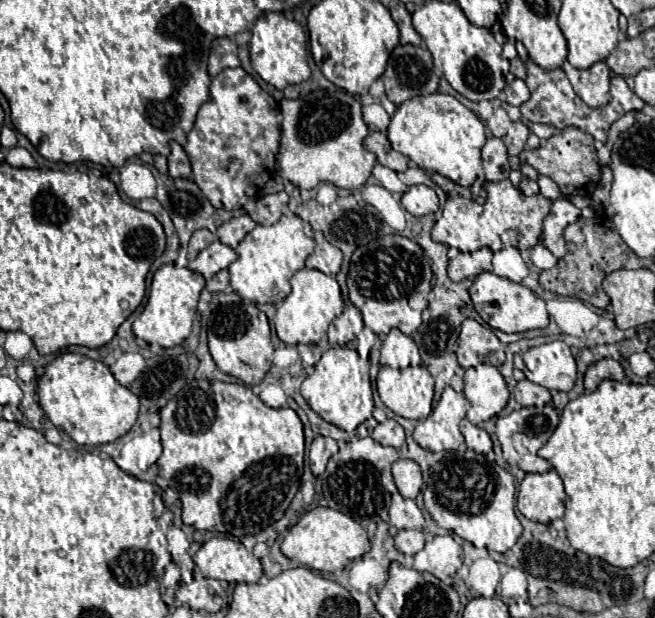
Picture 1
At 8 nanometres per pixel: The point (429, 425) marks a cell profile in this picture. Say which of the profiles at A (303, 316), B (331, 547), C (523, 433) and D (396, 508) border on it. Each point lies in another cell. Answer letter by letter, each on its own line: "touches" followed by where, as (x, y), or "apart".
A: apart
B: apart
C: apart
D: apart

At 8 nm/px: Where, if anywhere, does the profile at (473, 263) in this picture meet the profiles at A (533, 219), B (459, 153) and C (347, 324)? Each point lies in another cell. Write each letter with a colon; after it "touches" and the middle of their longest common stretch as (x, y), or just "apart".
A: touches (477, 249)
B: apart
C: apart

